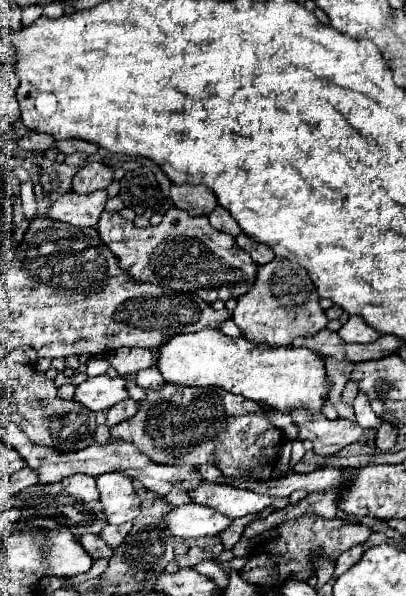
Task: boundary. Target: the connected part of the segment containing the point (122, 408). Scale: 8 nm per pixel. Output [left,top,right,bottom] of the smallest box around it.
[107,398,139,426]

